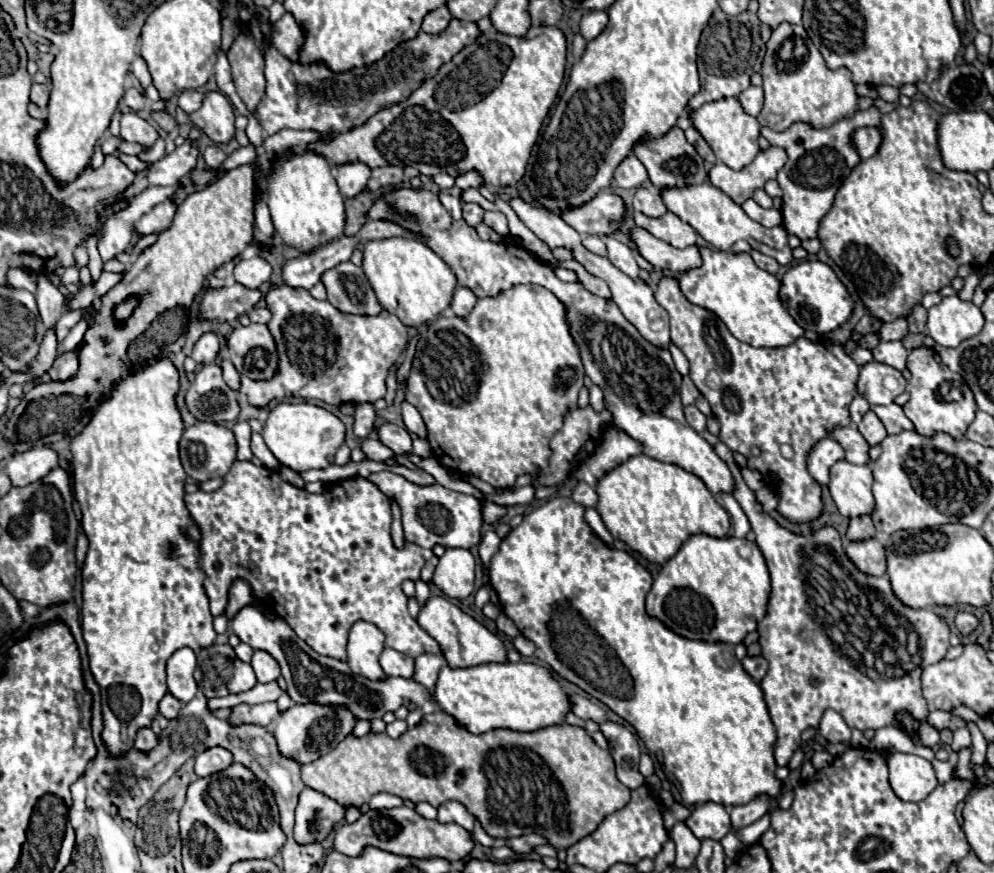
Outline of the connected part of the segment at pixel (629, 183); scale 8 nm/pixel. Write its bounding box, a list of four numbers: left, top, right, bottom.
[613,156,647,188]

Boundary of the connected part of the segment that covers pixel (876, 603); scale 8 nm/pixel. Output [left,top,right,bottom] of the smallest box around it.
[715,442,949,766]

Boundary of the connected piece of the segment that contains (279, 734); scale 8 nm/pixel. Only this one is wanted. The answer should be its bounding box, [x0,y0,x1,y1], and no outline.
[273,704,355,764]

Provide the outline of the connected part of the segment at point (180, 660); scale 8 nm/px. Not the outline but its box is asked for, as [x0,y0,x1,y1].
[167,648,197,702]

